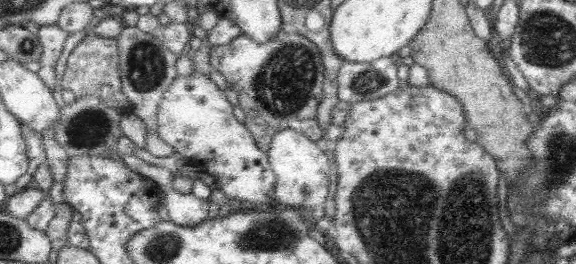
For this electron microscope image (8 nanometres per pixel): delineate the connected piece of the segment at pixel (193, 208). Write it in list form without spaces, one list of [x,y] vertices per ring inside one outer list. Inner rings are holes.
[[[176,189],[165,192],[165,207],[169,219],[184,227],[196,227],[208,219],[207,200],[198,199],[196,195],[179,193]]]

